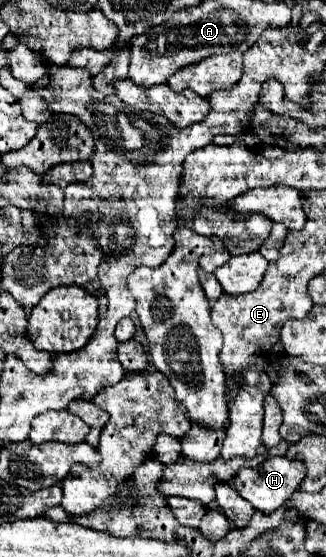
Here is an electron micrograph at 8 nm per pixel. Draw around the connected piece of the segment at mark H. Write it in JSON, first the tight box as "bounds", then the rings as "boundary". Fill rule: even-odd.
{"bounds":[234,457,306,513],"boundary":[[[268,457],[254,469],[248,467],[248,469],[238,471],[234,477],[234,487],[246,501],[252,503],[252,507],[264,513],[270,513],[282,507],[290,499],[290,495],[298,489],[300,481],[304,479],[304,475],[306,475],[306,467],[302,461],[288,459],[288,457]]]}

